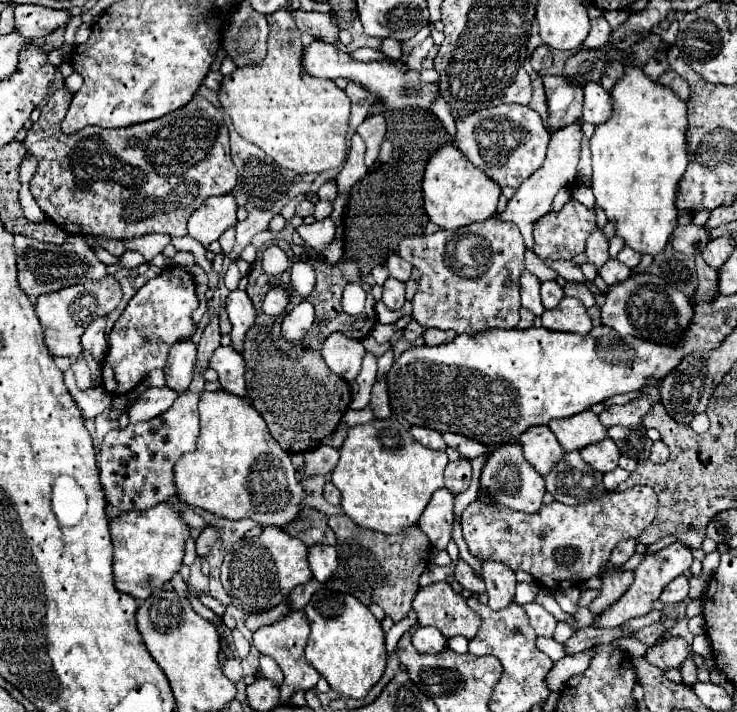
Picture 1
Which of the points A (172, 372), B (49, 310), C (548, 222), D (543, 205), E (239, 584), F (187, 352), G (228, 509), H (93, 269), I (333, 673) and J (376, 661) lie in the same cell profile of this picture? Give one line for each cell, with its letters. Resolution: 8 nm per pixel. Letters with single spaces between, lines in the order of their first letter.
A F
B
C
D
E
G
H
I J

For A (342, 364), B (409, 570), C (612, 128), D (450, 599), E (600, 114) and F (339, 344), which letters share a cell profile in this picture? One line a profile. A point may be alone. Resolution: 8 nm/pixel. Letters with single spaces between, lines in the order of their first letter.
A F
B
C
D
E

